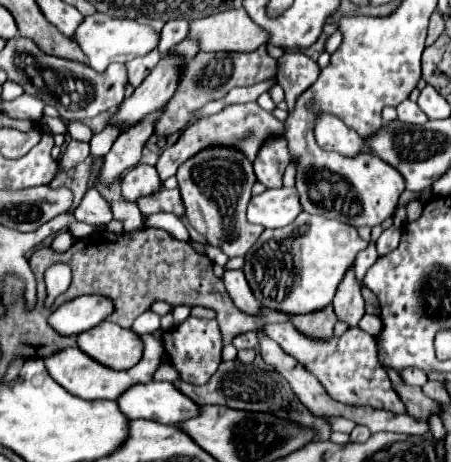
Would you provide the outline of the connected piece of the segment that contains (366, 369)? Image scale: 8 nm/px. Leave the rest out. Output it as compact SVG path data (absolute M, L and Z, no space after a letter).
M291 322L283 324L269 324L265 326L265 334L273 338L289 356L293 356L305 370L309 370L325 388L325 392L349 406L371 406L377 410L389 410L395 414L405 414L405 404L399 400L395 394L387 372L381 368L379 358L377 358L377 342L373 336L359 328L349 328L343 336L333 336L325 338L325 342L309 338L301 334Z

